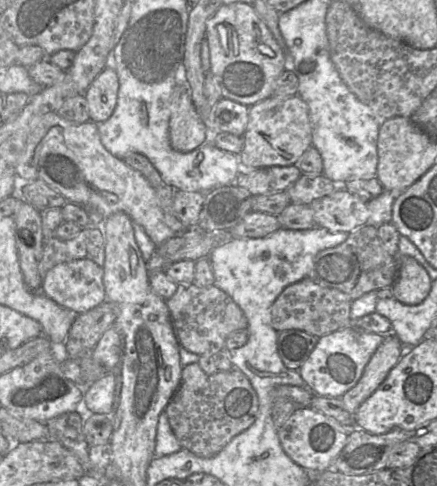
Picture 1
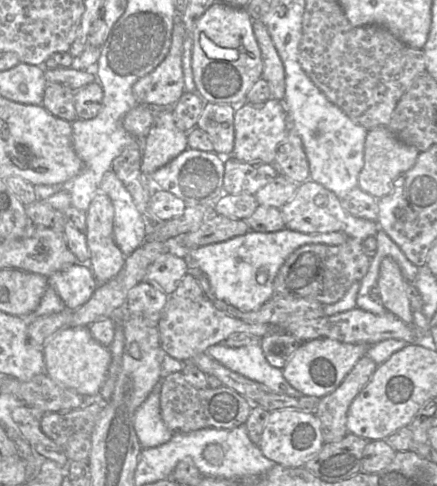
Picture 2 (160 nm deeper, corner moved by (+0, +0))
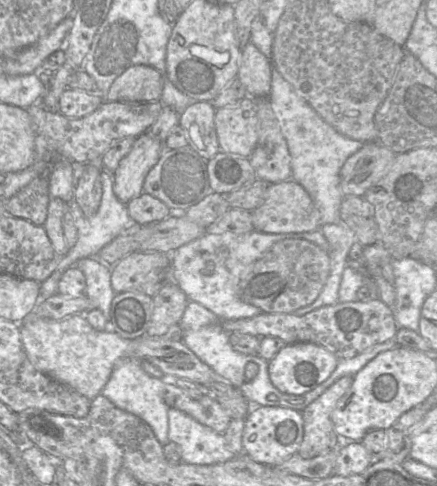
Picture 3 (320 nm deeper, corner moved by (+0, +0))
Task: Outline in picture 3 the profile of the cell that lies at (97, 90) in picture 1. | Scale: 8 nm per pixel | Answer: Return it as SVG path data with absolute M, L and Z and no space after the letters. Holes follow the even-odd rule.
M67 87L58 100L57 110L68 118L82 118L94 112L103 101L98 92Z

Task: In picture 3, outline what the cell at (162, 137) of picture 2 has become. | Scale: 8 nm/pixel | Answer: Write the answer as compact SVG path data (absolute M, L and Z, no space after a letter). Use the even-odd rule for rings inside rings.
M147 132L140 134L129 151L120 161L113 175L113 192L124 204L143 193L143 184L148 172L159 161L164 142Z

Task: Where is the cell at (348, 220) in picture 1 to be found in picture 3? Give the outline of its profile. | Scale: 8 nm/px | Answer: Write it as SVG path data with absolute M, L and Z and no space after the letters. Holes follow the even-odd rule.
M296 181L271 183L263 203L251 211L254 231L264 233L301 233L320 229L321 214L309 193Z

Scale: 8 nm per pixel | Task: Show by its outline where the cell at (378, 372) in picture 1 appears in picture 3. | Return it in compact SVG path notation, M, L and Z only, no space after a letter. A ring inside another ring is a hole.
M344 376L330 386L302 412L303 439L297 454L303 459L320 456L339 447L331 413L338 401L350 389L354 376Z

